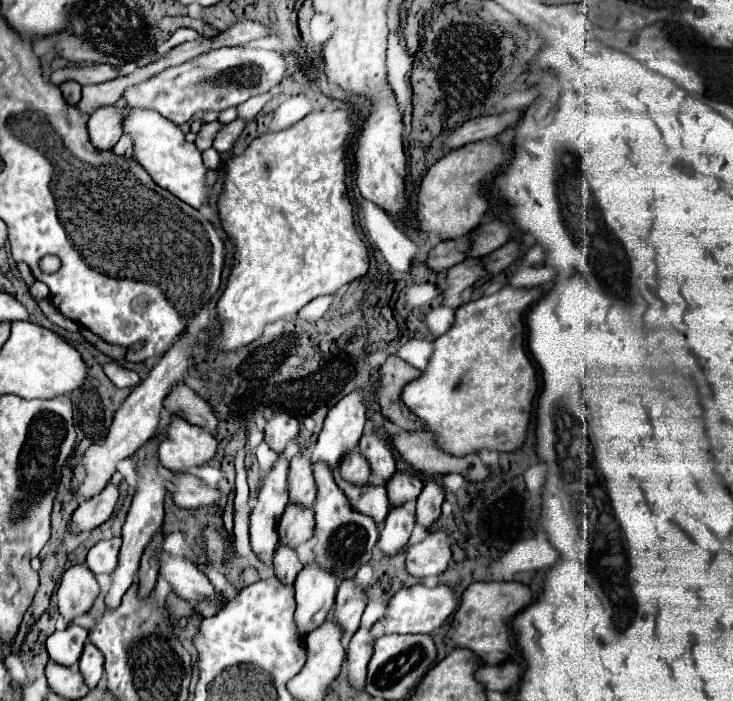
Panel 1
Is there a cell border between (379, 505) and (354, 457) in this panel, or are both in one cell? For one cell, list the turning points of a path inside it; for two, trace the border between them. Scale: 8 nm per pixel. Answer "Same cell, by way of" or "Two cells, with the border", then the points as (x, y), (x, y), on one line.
Two cells, with the border (339, 467), (343, 480), (346, 480), (351, 484), (356, 484), (359, 486), (364, 486), (369, 483)

